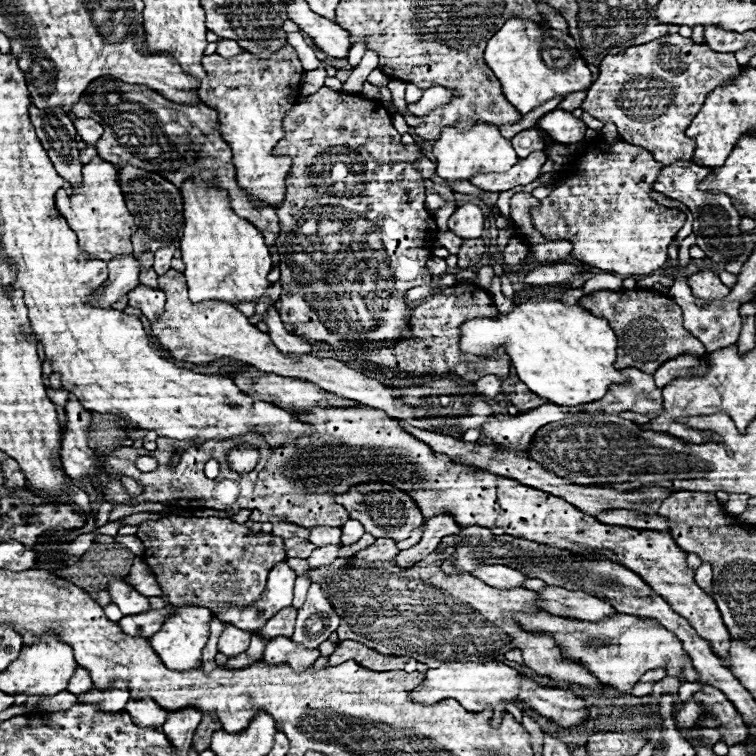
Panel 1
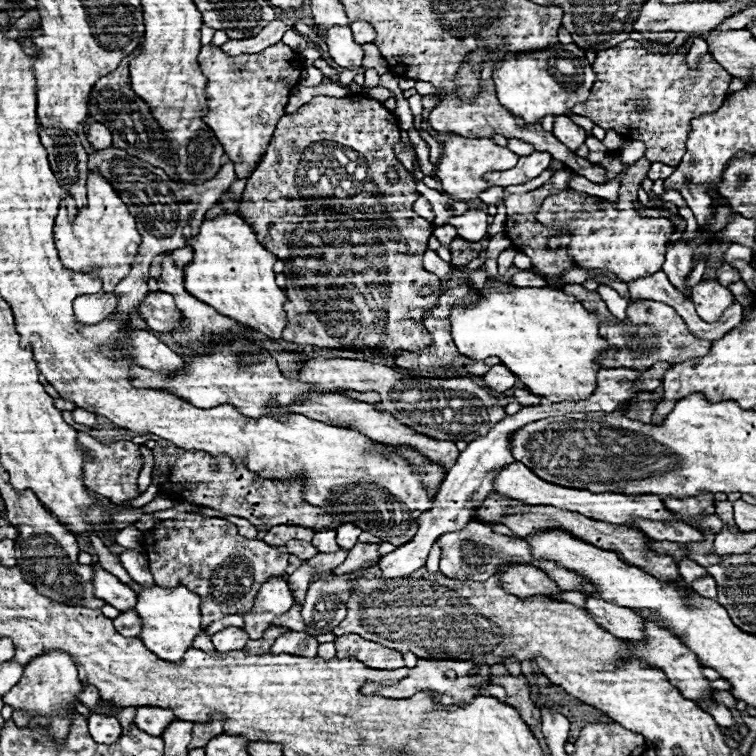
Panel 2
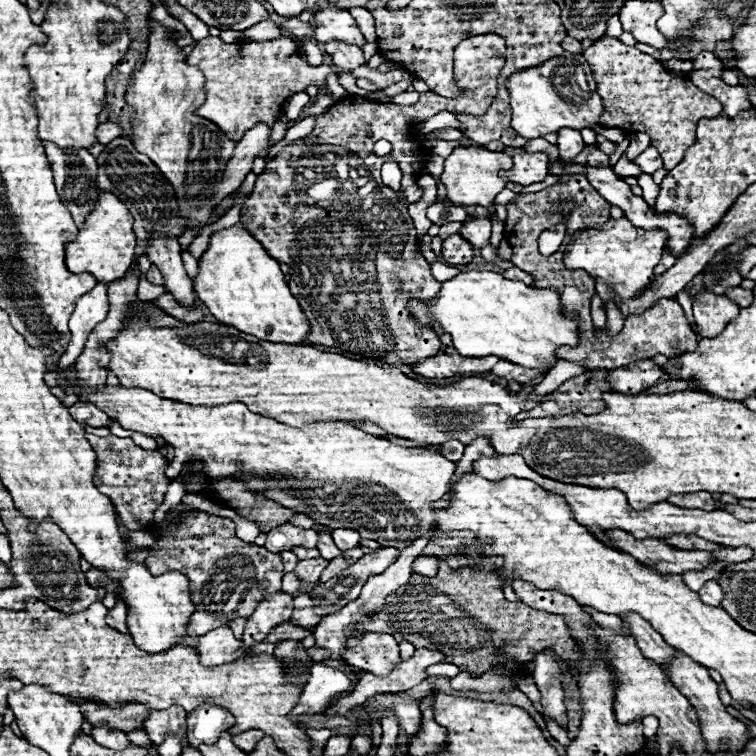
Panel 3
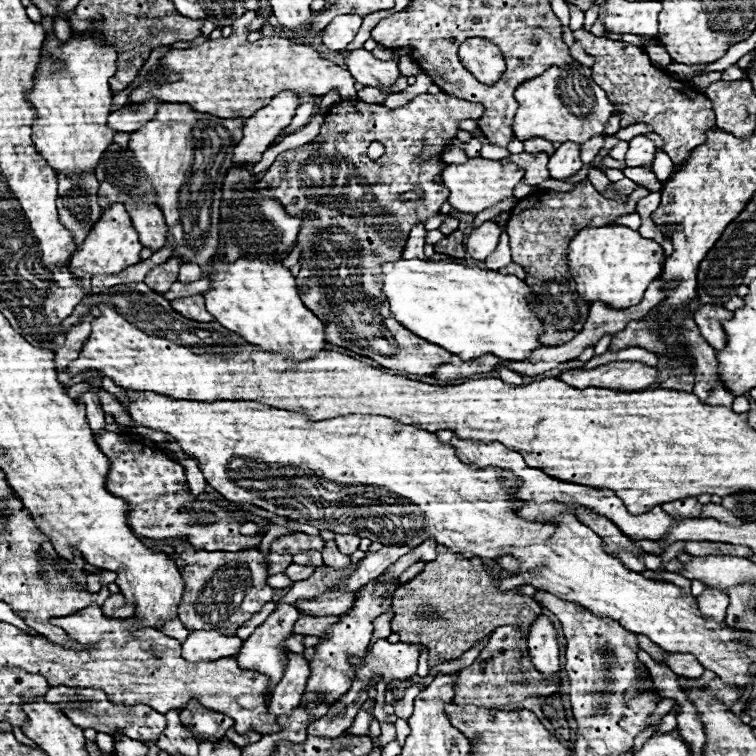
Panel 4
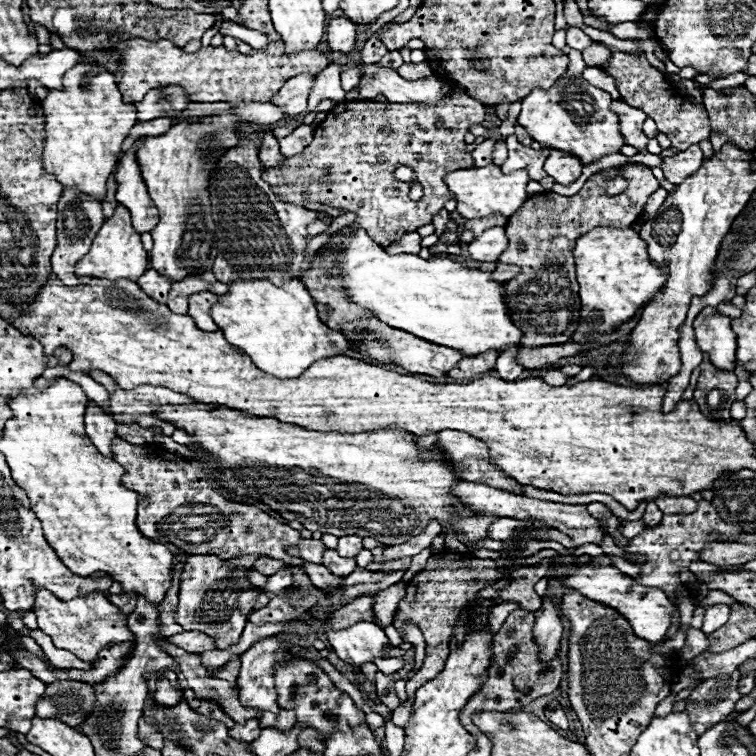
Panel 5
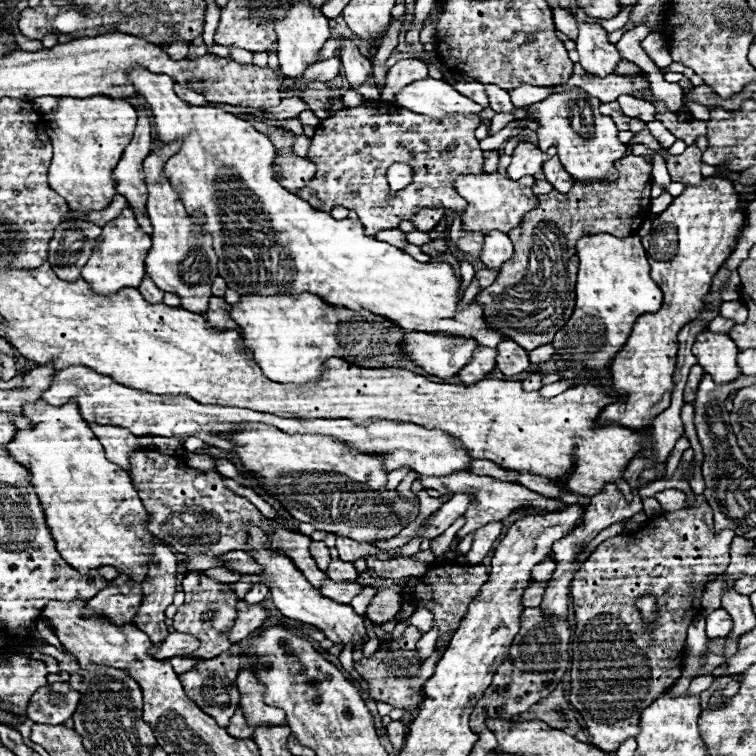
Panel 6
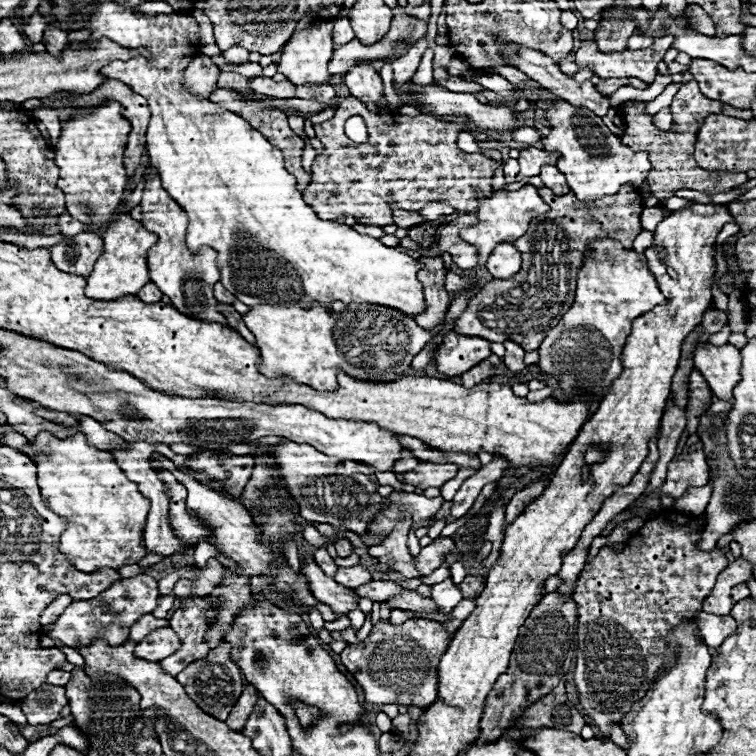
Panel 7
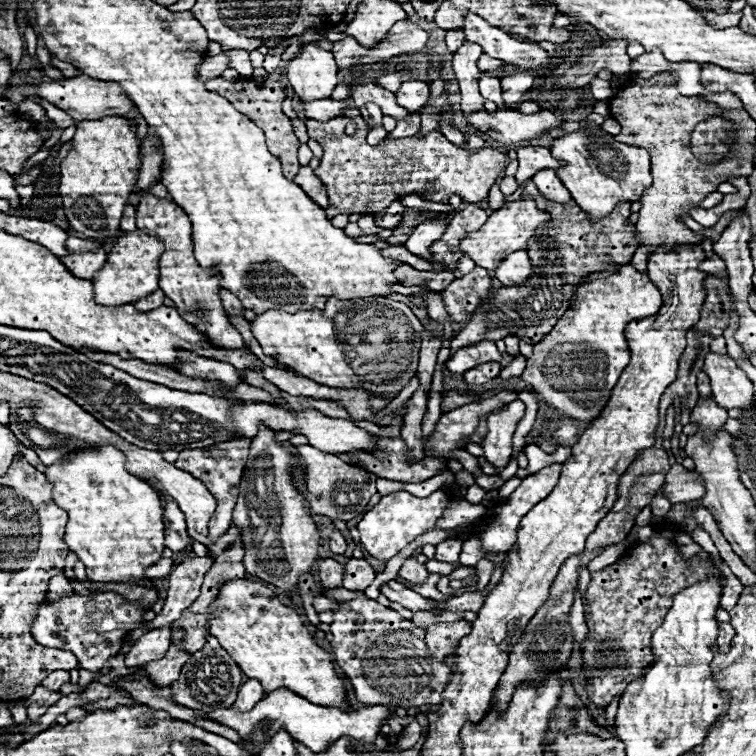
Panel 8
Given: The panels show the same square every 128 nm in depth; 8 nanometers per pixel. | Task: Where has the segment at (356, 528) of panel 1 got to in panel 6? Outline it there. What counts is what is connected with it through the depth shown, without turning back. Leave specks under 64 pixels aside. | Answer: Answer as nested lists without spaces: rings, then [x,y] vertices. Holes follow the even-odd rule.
[[[342,536],[336,538],[336,550],[338,550],[338,556],[340,556],[340,558],[350,560],[350,562],[354,562],[356,558],[364,558],[364,556],[368,556],[368,554],[376,554],[376,556],[380,556],[380,558],[384,558],[384,560],[390,558],[386,552],[378,550],[376,546],[372,546],[372,544],[368,544],[368,542],[356,542],[356,540],[342,538]]]

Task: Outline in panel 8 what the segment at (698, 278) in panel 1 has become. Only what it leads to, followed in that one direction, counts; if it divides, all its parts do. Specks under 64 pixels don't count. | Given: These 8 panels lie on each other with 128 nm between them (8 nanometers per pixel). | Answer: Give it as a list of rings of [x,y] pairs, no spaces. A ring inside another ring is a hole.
[[[708,352],[702,370],[710,378],[712,398],[718,406],[730,410],[752,404],[752,382],[728,354]]]

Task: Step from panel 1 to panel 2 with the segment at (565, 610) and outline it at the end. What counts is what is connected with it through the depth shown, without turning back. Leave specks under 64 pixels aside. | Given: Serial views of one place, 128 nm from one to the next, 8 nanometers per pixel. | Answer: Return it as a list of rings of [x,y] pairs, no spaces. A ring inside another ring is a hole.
[[[586,596],[584,610],[592,614],[596,624],[604,626],[608,632],[612,632],[618,638],[628,638],[628,640],[644,638],[644,632],[642,632],[644,620],[636,612],[624,606],[616,606],[614,602],[604,602],[602,598]]]

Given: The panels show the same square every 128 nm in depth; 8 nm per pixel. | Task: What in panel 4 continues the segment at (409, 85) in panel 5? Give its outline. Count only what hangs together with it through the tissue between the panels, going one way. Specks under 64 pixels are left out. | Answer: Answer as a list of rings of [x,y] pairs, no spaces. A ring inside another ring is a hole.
[[[358,48],[342,52],[342,58],[352,76],[356,78],[356,82],[362,82],[364,86],[374,86],[376,82],[388,82],[388,80],[392,80],[394,84],[400,76],[396,54],[392,56],[392,60],[378,60],[368,50]]]

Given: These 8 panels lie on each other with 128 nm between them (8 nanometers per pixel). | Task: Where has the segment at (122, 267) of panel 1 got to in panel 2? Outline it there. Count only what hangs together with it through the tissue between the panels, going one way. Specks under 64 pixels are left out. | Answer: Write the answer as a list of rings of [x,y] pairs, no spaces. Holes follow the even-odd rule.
[[[98,292],[82,294],[74,300],[74,314],[82,324],[96,324],[104,320],[116,308],[116,294]]]

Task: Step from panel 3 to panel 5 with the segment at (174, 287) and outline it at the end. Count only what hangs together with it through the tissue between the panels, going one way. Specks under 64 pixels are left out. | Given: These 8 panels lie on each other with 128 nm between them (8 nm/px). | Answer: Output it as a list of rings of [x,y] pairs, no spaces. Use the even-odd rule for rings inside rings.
[[[136,144],[128,152],[122,154],[120,170],[116,174],[116,180],[118,180],[116,200],[130,210],[132,224],[134,224],[136,232],[144,234],[156,226],[160,216],[158,216],[154,202],[150,200],[150,196],[146,192],[146,186],[142,182],[140,168],[136,164],[134,154],[136,154]]]

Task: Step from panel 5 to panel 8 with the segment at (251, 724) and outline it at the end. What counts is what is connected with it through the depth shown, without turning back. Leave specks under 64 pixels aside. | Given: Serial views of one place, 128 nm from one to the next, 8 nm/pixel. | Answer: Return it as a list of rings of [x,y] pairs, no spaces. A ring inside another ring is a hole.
[[[248,680],[240,686],[238,700],[234,702],[234,706],[236,710],[252,710],[252,706],[256,706],[256,702],[260,702],[262,696],[264,696],[262,684],[258,680]]]

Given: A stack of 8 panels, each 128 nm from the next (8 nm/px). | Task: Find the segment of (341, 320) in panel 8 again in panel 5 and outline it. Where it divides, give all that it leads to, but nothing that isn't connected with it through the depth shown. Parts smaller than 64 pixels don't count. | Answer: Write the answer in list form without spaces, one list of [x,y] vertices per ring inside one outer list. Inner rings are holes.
[[[290,278],[282,286],[276,286],[270,280],[230,282],[228,294],[218,296],[210,314],[232,346],[242,348],[260,370],[280,380],[298,378],[316,360],[328,356],[350,352],[354,358],[364,358],[350,348],[344,334],[330,330],[318,320],[314,300],[298,278]]]

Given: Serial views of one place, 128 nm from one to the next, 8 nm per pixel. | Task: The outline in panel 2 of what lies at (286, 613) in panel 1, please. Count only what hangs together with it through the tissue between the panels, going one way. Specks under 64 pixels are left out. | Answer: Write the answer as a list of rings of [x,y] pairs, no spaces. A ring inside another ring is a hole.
[[[294,604],[292,610],[288,610],[288,614],[282,614],[280,618],[276,618],[276,622],[272,622],[272,626],[280,626],[280,628],[288,628],[292,632],[302,632],[304,630],[304,622],[300,618],[300,606]]]

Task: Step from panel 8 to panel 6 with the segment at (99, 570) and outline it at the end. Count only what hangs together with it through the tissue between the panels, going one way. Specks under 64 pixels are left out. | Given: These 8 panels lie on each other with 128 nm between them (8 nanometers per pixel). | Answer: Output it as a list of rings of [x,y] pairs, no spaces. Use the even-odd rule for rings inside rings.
[[[38,400],[36,404],[22,406],[22,416],[32,422],[34,428],[16,430],[12,442],[6,444],[8,454],[16,458],[22,466],[28,466],[32,486],[40,498],[44,518],[56,542],[60,556],[80,574],[96,570],[100,566],[114,566],[120,574],[130,576],[130,580],[142,582],[148,576],[148,566],[152,562],[152,534],[144,528],[146,510],[138,498],[138,492],[130,480],[130,474],[120,466],[112,464],[104,456],[104,448],[96,442],[88,422],[80,418],[76,402],[64,406],[48,406],[48,402]]]

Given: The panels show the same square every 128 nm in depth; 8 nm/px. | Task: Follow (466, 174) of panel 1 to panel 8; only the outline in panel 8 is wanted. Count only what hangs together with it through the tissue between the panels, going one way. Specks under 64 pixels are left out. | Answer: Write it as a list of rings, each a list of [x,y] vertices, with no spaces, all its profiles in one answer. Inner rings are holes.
[[[522,196],[520,200],[516,200],[512,204],[504,204],[498,210],[494,210],[490,214],[488,222],[480,230],[462,238],[460,248],[468,258],[472,258],[476,262],[476,266],[494,270],[508,254],[512,254],[516,250],[526,250],[526,242],[532,238],[534,230],[542,222],[548,222],[548,214],[544,214],[544,210],[536,208],[536,202],[532,196]]]

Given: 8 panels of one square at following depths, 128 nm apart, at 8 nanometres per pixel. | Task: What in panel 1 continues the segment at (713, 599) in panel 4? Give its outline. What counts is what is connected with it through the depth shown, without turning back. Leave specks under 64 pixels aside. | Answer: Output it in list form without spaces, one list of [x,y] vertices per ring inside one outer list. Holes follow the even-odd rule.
[[[702,562],[700,568],[696,570],[696,584],[700,588],[710,588],[712,586],[712,570],[710,570],[708,562]]]

